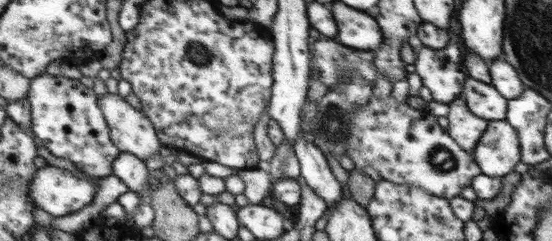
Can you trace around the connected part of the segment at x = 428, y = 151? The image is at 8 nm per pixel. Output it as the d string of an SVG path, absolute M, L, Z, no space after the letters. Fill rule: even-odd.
M373 95L369 103L355 110L349 127L347 155L357 171L370 175L376 182L385 179L416 185L433 195L451 199L461 196L466 187L472 187L475 177L482 174L474 154L465 151L439 125L435 115L414 108L407 101L397 102L391 96L379 99Z

